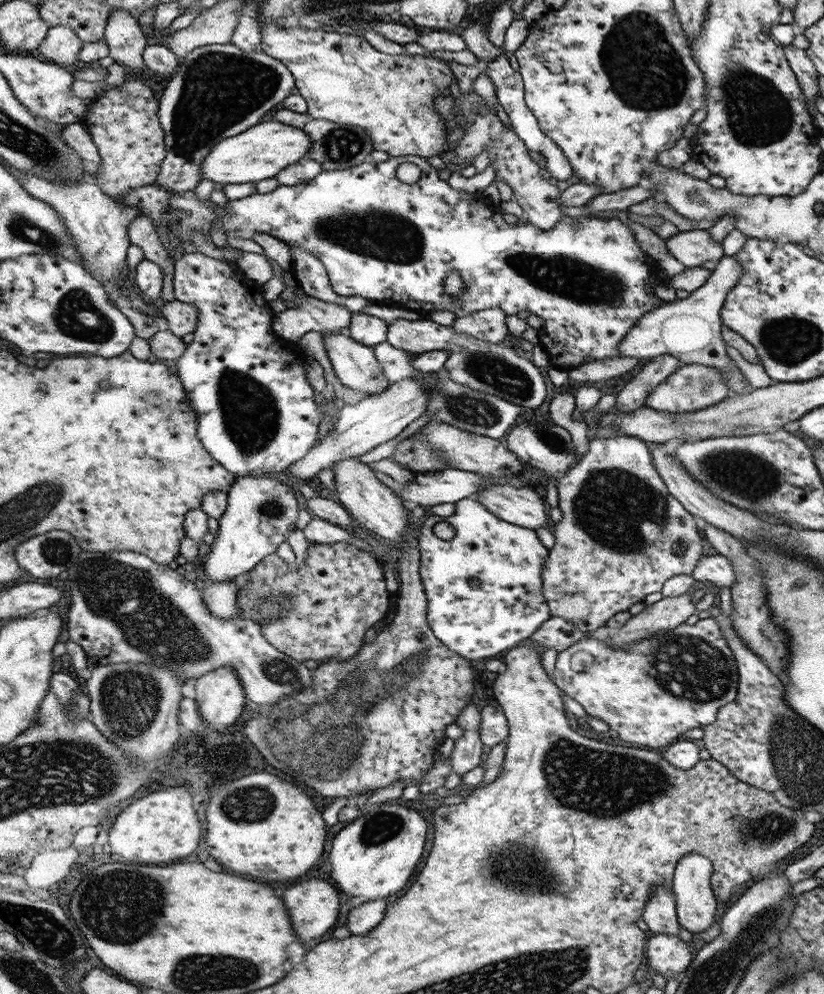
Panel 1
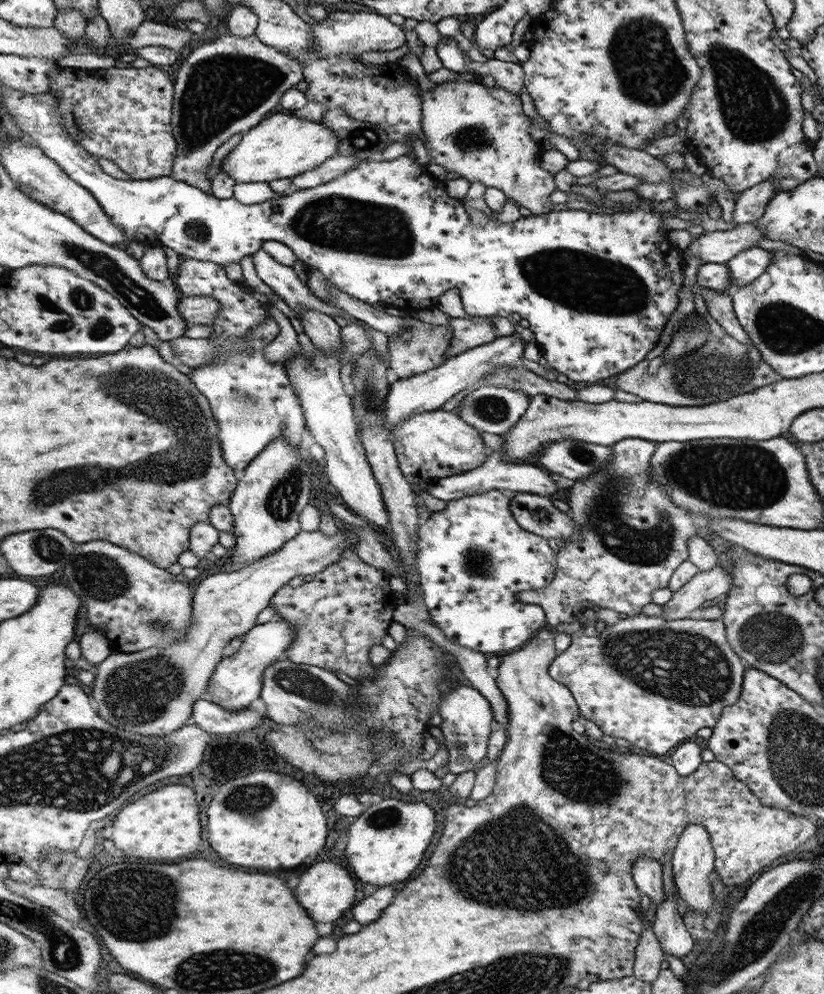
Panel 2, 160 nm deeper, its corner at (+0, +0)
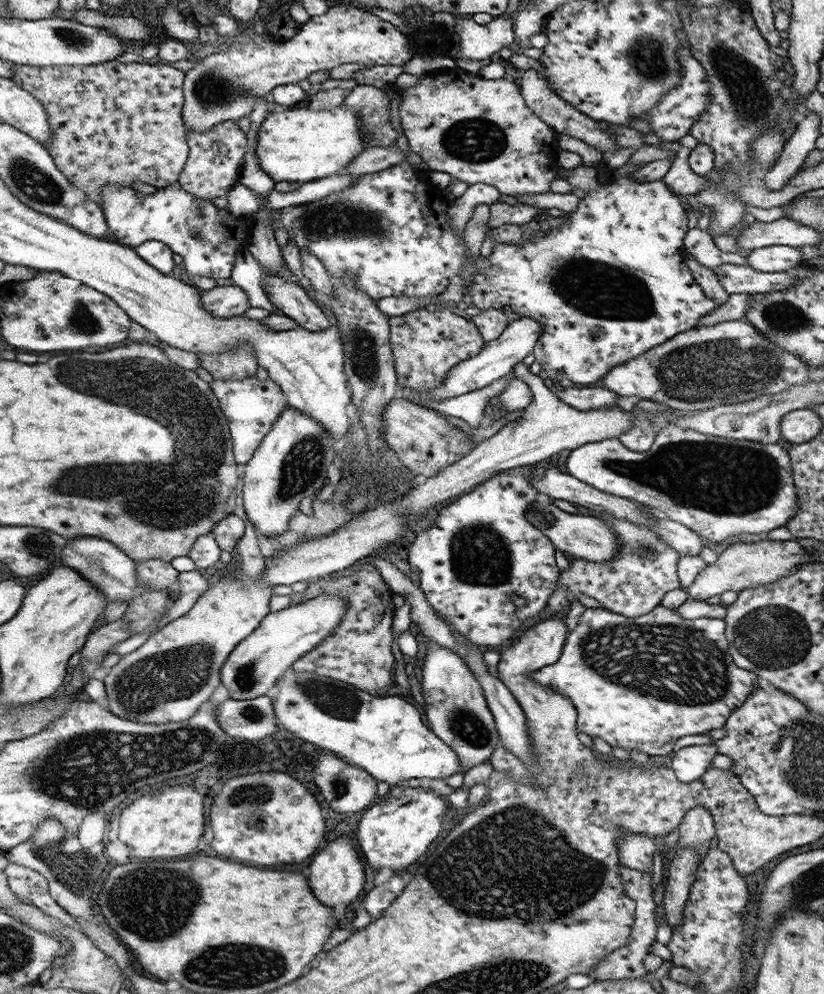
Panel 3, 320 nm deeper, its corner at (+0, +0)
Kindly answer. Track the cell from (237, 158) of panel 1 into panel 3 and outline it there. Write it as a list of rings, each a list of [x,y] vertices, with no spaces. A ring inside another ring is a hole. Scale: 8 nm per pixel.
[[[304,104],[293,109],[278,109],[275,113],[269,113],[260,125],[255,143],[258,162],[272,180],[304,183],[336,175],[360,155],[367,144],[362,136],[361,116],[354,109],[340,105],[330,110],[316,110],[307,108]]]

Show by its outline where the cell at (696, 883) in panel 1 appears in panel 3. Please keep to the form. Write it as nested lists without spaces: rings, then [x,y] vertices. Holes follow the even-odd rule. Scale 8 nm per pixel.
[[[696,807],[687,812],[683,822],[679,824],[679,841],[676,848],[697,848],[702,859],[716,841],[716,825],[711,812],[704,807]]]

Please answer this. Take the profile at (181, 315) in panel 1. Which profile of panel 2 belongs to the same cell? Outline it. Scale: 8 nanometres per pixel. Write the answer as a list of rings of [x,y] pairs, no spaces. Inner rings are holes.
[[[205,296],[182,297],[179,312],[188,327],[194,325],[212,325],[218,317],[219,300]]]

